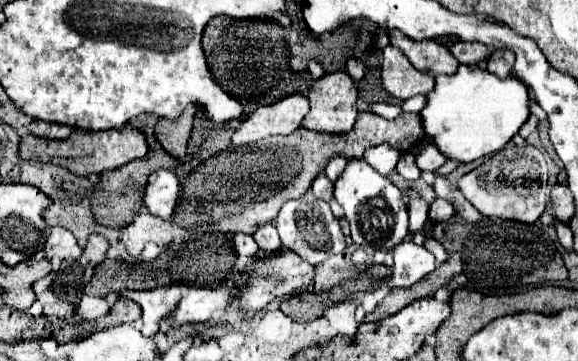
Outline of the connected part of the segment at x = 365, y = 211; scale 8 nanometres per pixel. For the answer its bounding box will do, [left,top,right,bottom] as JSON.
[334,160,408,250]

